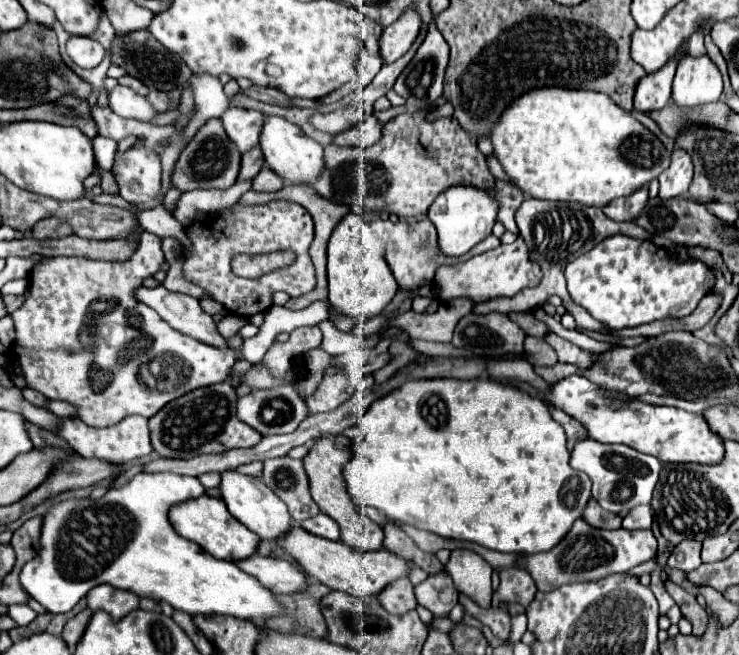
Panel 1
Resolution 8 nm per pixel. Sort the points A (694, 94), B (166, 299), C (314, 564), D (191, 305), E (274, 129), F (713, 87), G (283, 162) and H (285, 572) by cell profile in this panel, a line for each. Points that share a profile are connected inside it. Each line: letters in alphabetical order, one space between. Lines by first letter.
A F
B D
C
E G
H

